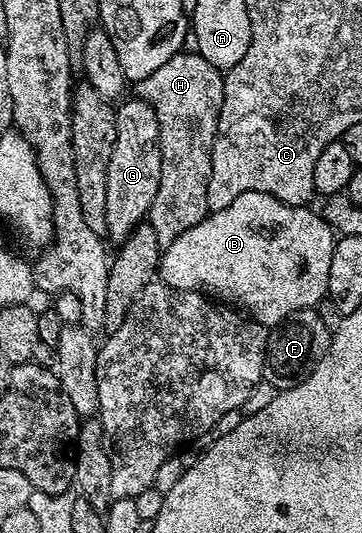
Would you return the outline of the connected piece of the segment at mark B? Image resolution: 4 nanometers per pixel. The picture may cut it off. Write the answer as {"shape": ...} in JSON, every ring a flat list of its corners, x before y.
{"shape":[[247,191,243,195,239,195,239,199,235,199,235,203,227,203,227,207,212,210,203,220,195,223,195,227,183,231,183,235,179,235,179,239,175,239,170,245,164,246,159,266,160,280,176,289,189,289,192,293,208,295,210,298,248,315,252,320,258,321,263,326,279,325,295,311,316,307,329,291,327,275,331,275,331,255,333,254,335,231,320,212,312,213,311,210,312,208,303,205,288,205,263,191]]}

